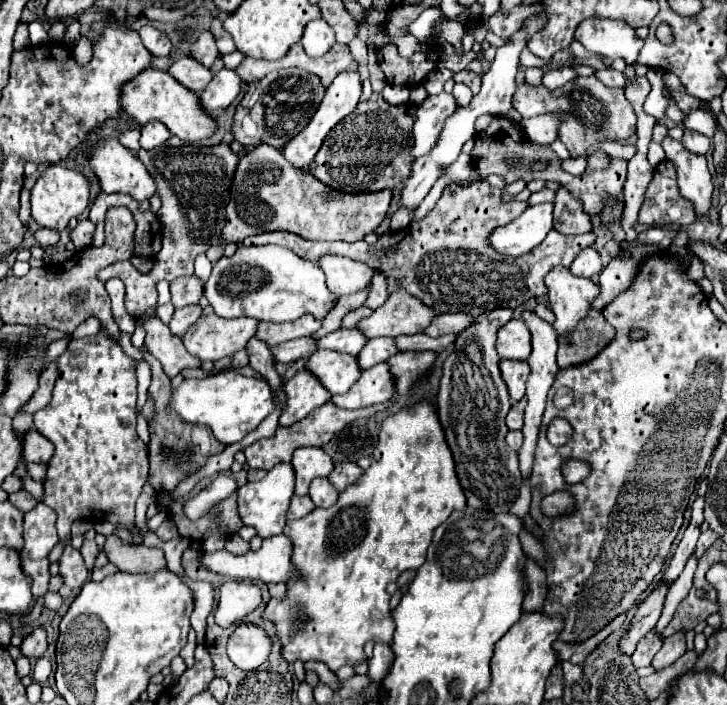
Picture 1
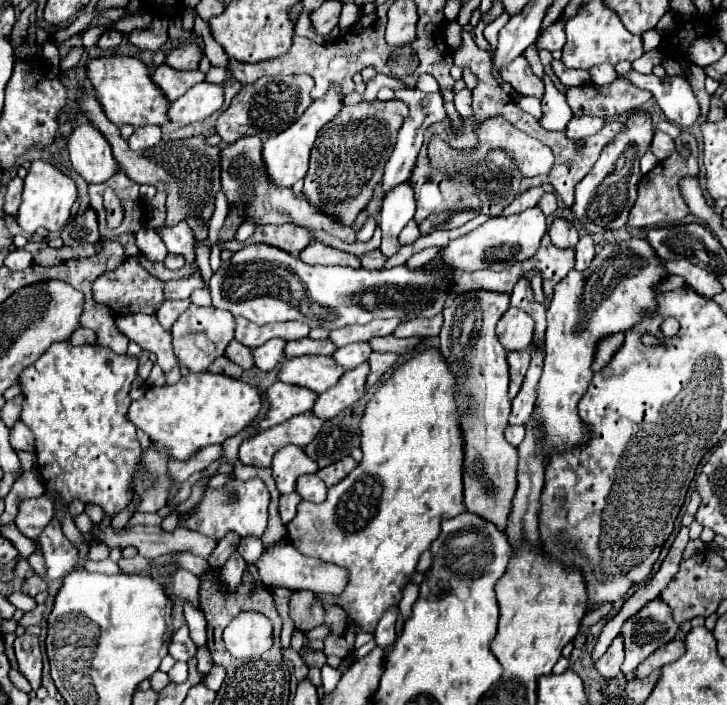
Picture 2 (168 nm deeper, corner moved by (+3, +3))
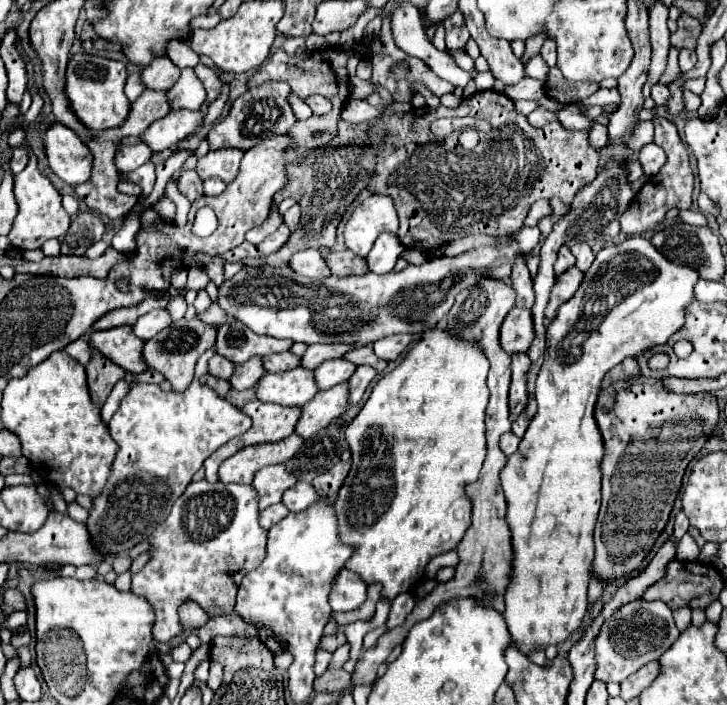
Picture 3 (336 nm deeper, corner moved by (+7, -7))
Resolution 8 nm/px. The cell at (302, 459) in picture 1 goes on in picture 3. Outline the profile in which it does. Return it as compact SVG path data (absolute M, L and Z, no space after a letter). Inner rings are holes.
M268 465L256 471L252 487L258 491L258 507L266 509L282 499L282 493L296 483L296 477L284 465Z

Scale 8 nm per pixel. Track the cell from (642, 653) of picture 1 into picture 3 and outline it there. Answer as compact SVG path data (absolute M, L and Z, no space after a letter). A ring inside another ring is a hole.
M636 599L614 611L610 621L604 621L596 637L596 671L594 679L604 683L620 683L640 667L656 661L676 639L680 631L674 625L672 611L662 601Z

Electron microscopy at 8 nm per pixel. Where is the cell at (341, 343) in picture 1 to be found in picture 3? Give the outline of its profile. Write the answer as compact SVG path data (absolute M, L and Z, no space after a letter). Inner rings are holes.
M284 351L284 353L274 353L274 355L262 357L262 363L268 373L280 373L280 371L290 371L290 369L300 367L300 357L292 355L290 351Z

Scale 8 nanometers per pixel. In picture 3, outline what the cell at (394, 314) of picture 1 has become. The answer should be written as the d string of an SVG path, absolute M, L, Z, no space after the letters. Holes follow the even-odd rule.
M332 343L332 345L310 345L304 355L302 355L302 367L304 369L316 369L322 361L326 359L338 359L352 347L346 347L342 343Z

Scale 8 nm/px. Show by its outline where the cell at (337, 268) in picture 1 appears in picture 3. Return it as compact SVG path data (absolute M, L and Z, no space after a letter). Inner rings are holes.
M306 249L306 251L300 251L300 253L294 253L290 257L290 269L298 275L304 275L304 277L314 277L314 279L324 279L330 275L322 255L316 251L316 249Z

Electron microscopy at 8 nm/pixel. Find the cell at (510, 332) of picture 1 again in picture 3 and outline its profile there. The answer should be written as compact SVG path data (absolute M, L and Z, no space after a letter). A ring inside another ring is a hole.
M514 307L500 329L500 343L508 355L512 353L526 353L534 339L532 327L532 313L520 307Z

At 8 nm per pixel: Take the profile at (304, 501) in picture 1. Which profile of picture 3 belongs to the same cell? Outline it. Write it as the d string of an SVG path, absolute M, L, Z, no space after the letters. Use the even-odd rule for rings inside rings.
M276 503L276 505L270 505L268 509L264 509L260 513L260 525L264 529L270 529L274 523L278 523L280 519L284 519L288 515L288 509L282 507L282 503Z

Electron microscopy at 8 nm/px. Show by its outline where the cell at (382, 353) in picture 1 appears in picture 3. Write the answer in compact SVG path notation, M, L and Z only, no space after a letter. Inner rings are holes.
M334 359L334 361L324 361L322 365L318 365L314 369L314 379L316 379L316 387L318 389L330 389L338 383L344 383L350 379L350 375L354 373L356 365L346 361L346 359Z

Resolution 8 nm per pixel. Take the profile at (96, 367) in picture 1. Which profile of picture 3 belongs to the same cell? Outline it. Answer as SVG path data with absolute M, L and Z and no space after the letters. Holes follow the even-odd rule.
M66 351L52 353L40 365L30 367L24 377L8 381L2 391L2 423L8 431L18 435L22 455L34 465L32 469L44 479L46 485L56 485L60 489L72 487L76 493L84 493L88 497L96 497L104 489L118 445L110 437L108 425L102 423L100 409L90 399L84 367Z

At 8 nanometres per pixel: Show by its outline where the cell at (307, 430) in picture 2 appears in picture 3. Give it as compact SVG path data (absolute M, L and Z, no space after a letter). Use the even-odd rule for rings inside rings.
M290 435L278 443L266 443L266 445L252 445L236 455L228 457L222 467L218 469L218 477L222 483L246 483L250 485L254 479L254 473L266 465L286 463L290 455L294 455L302 445L302 437Z

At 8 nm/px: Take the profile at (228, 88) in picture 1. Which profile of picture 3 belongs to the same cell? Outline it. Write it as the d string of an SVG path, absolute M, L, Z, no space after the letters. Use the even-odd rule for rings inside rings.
M176 111L176 113L168 113L166 117L158 119L156 123L152 123L144 135L142 141L148 143L148 147L152 151L164 151L170 149L172 145L180 143L186 135L190 135L198 123L202 121L204 113L200 111Z

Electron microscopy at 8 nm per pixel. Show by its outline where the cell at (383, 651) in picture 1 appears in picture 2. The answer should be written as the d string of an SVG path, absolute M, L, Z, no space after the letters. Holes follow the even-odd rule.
M390 607L386 611L386 615L380 619L376 631L374 631L374 637L376 637L376 645L380 649L386 651L388 645L394 643L396 639L396 631L394 631L394 623L396 623L396 615L398 615L398 607Z

